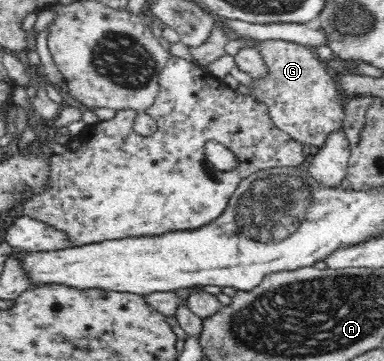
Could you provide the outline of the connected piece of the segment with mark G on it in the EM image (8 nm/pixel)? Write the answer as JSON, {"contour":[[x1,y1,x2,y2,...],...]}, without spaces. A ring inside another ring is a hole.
{"contour":[[268,40,255,42,270,72,265,78,257,79,252,96,266,104,269,117,277,129,294,137,302,145,323,147,326,138,341,129,345,117,345,95,337,90,337,83,327,74,328,67,321,64,313,51,294,42]]}

